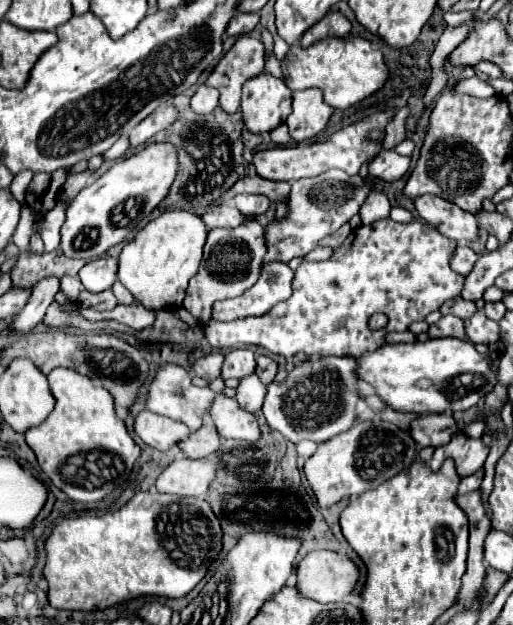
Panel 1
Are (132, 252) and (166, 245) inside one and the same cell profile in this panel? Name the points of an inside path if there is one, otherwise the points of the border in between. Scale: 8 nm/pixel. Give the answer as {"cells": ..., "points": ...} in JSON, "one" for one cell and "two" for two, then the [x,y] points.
{"cells":"one","points":[[148,265]]}

